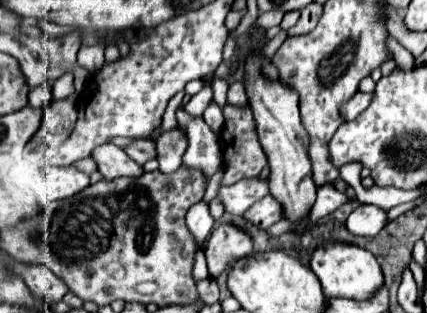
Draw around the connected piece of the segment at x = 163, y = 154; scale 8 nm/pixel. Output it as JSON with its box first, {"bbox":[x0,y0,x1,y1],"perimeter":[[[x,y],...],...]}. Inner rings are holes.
{"bbox":[156,131,186,175],"perimeter":[[[168,131],[156,139],[156,145],[158,145],[157,159],[160,172],[164,175],[174,173],[182,163],[182,153],[186,149],[186,137],[182,137],[180,131]]]}

